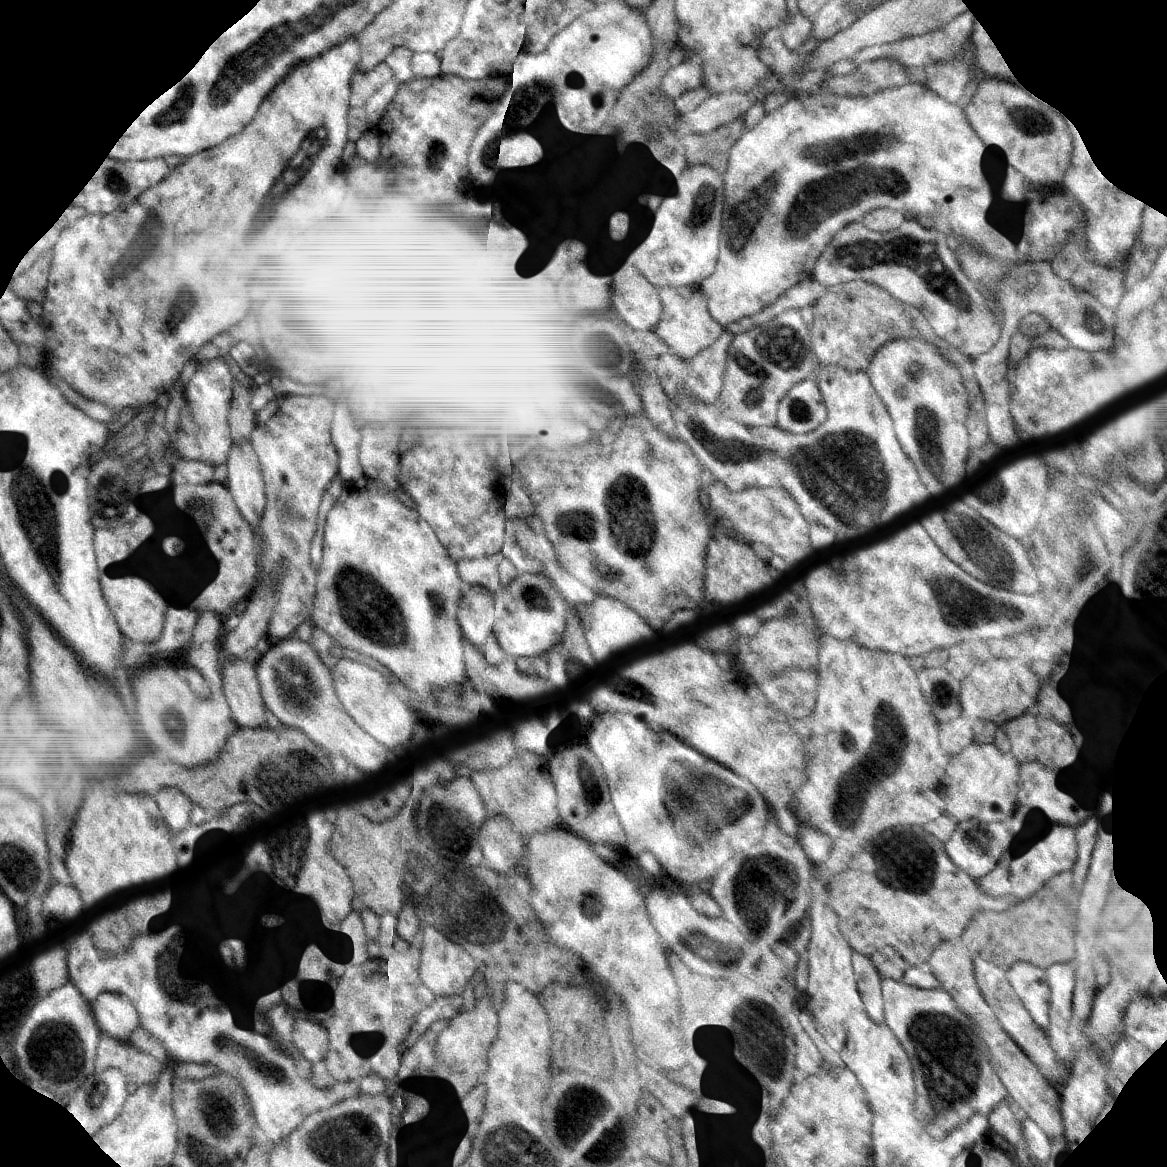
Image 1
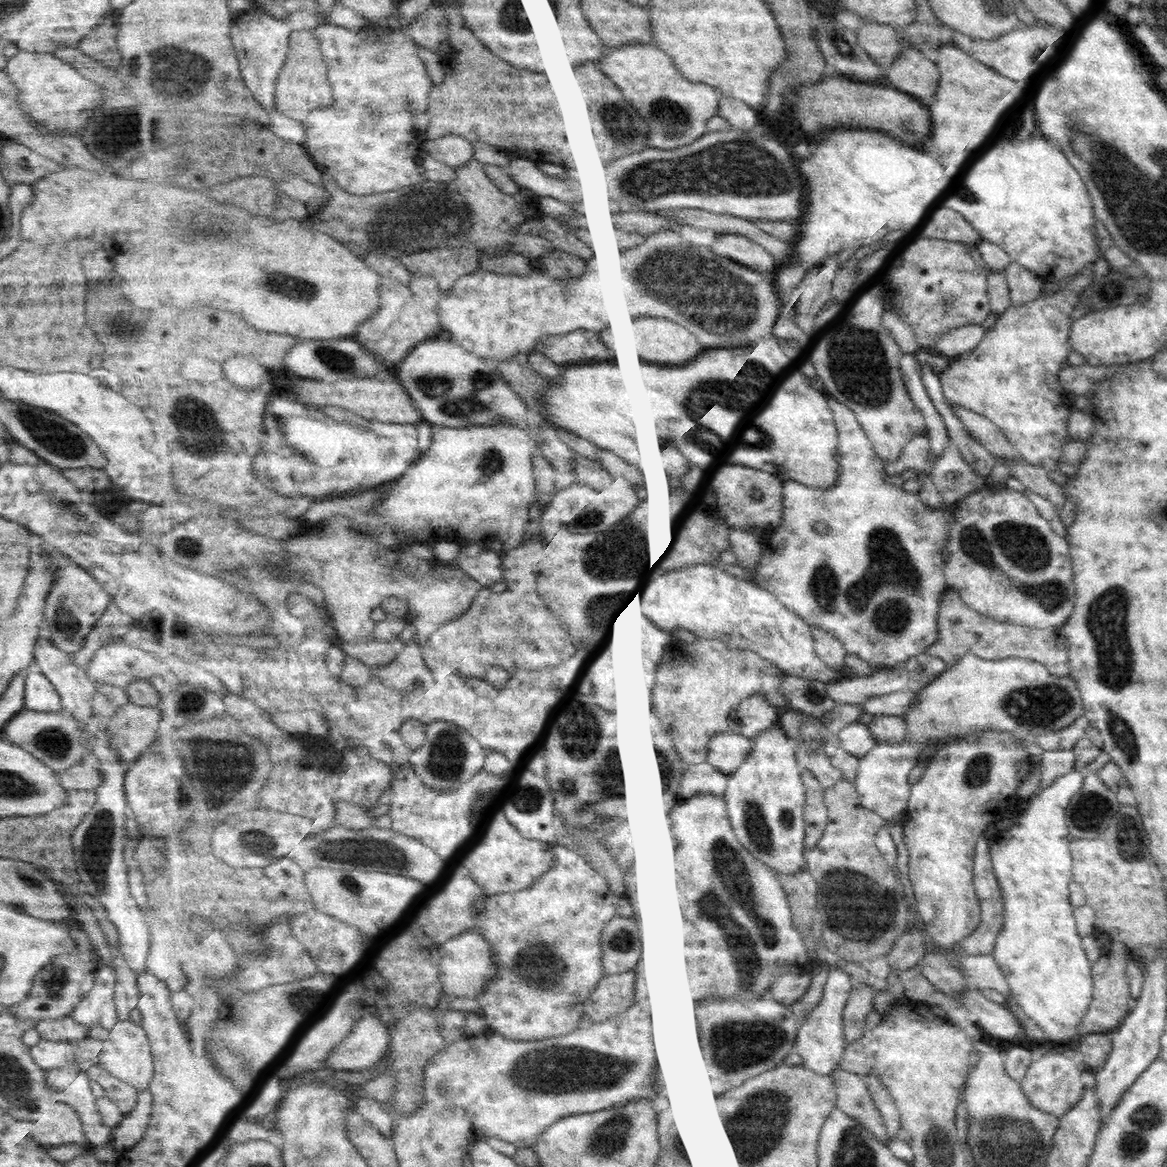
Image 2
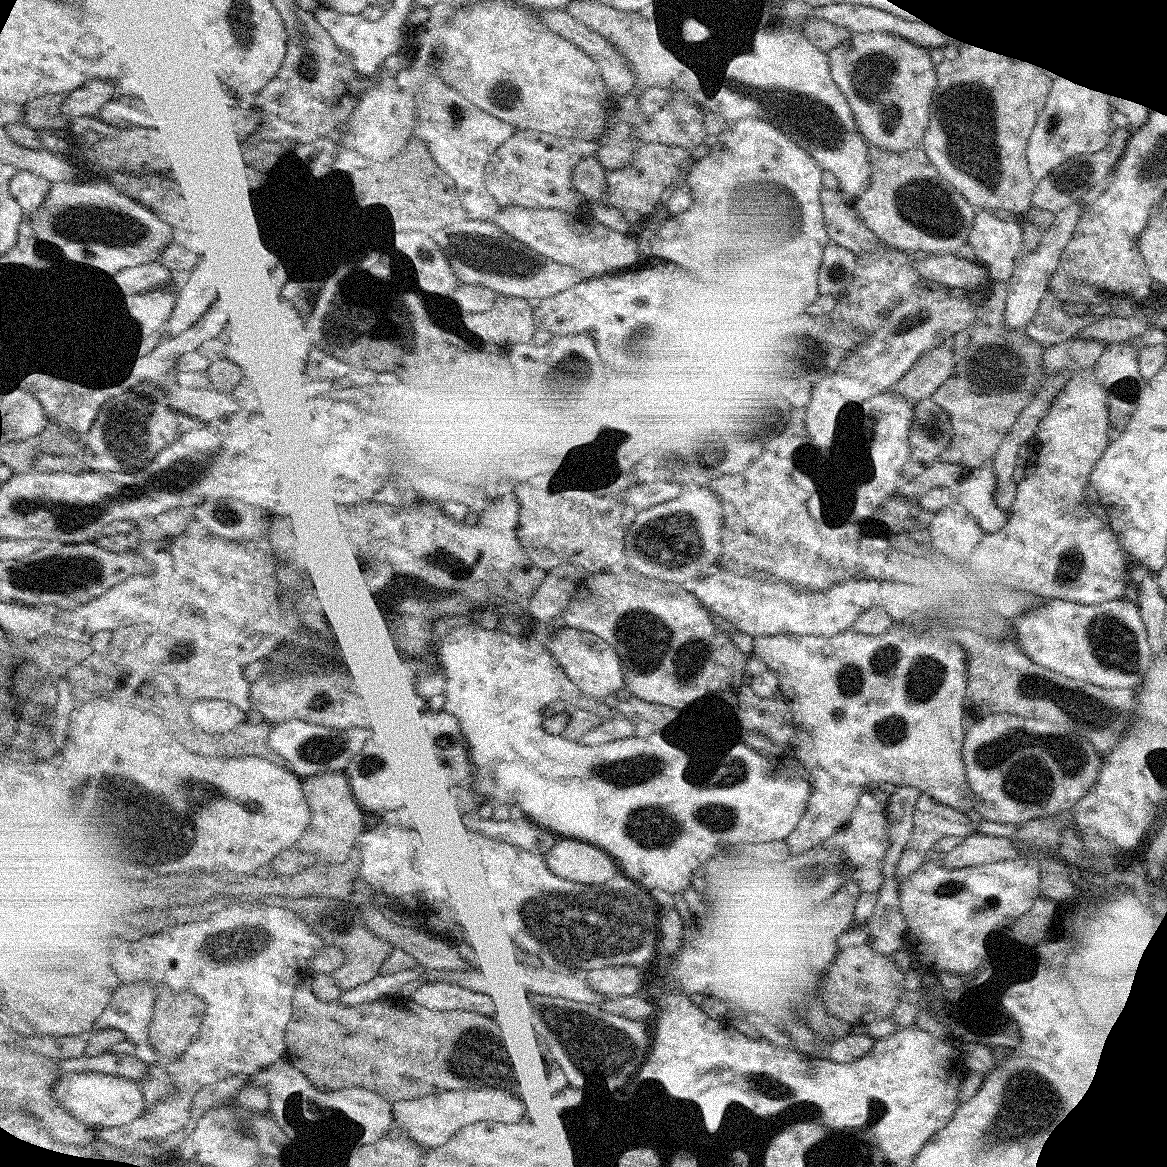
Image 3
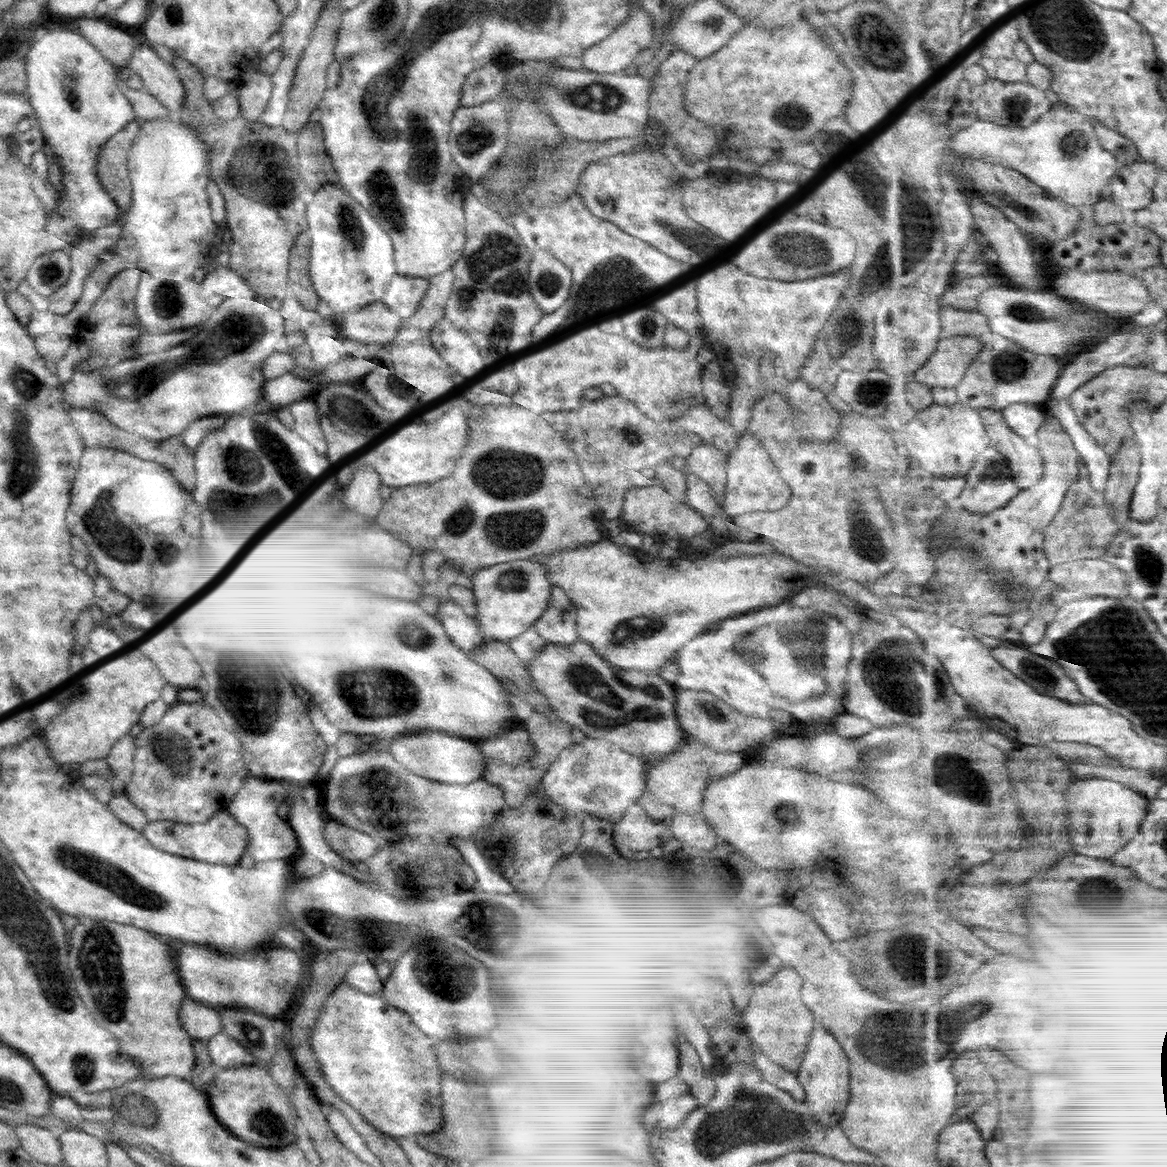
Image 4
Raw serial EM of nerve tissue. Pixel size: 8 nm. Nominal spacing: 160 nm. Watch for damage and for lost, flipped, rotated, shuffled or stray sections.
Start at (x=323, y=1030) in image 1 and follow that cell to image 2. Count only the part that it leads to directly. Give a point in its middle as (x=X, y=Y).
(x=365, y=141)

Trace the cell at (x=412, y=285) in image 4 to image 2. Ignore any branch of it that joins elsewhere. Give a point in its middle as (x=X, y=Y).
(x=702, y=778)

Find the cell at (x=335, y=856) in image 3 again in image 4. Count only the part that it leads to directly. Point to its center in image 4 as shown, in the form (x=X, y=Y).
(x=677, y=784)

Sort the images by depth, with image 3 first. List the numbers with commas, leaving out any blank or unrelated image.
3, 2, 4, 1

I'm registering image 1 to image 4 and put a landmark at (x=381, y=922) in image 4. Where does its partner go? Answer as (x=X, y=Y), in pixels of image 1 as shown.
(x=228, y=798)

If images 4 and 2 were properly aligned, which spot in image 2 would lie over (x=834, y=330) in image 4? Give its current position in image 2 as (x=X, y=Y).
(x=234, y=769)

